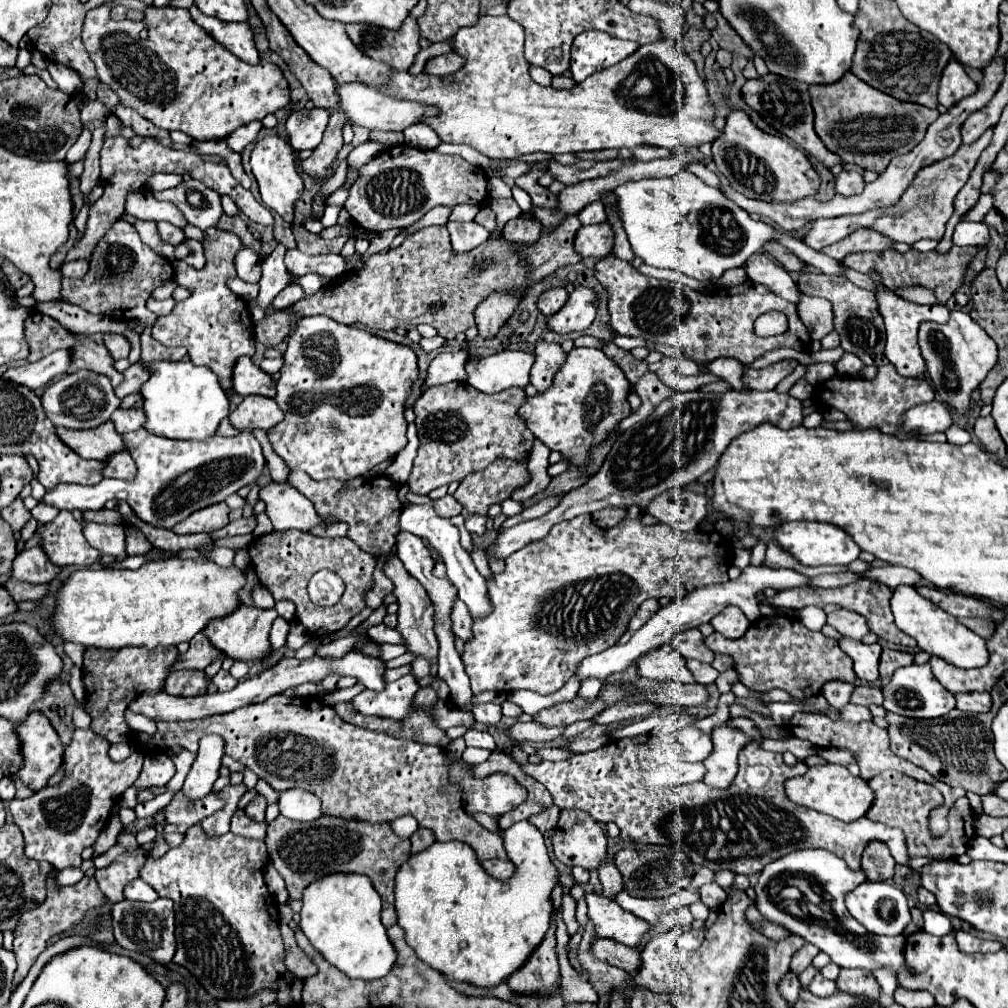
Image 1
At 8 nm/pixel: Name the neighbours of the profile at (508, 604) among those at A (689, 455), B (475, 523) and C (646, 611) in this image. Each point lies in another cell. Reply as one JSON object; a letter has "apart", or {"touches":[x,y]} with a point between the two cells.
{"A":{"touches":[547,534]},"B":"apart","C":{"touches":[646,599]}}

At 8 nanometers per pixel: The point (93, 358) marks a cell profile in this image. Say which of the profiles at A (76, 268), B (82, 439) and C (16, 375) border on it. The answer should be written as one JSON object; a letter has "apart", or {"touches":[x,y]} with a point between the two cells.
{"A":"apart","B":"apart","C":{"touches":[69,362]}}

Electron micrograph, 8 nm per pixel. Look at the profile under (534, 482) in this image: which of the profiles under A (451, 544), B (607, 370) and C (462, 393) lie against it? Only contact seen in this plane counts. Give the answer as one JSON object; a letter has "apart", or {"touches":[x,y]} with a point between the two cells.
{"A":"apart","B":{"touches":[543,443]},"C":{"touches":[531,449]}}

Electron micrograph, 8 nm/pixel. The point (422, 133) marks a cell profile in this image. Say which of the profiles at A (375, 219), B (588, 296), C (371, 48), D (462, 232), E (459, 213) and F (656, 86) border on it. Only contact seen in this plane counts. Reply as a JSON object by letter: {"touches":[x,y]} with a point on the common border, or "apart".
{"A":{"touches":[418,148]},"B":"apart","C":"apart","D":"apart","E":"apart","F":{"touches":[433,130]}}

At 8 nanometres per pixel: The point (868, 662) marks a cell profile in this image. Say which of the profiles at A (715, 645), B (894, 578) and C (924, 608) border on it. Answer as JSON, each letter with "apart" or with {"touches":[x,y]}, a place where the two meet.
{"A":{"touches":[848,656]},"B":"apart","C":"apart"}

